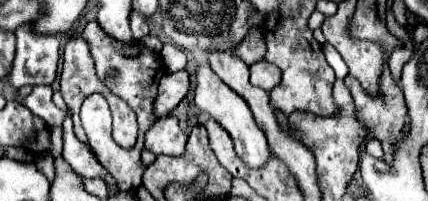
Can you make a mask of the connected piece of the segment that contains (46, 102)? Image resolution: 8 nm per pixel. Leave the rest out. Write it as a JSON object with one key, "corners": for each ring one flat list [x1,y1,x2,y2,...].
{"corners":[[34,86,32,94,26,96,22,100,22,104,26,108,30,108,32,114,40,116,50,128,54,126,62,126,66,112,60,110,54,102,52,102,52,88,50,86]]}

